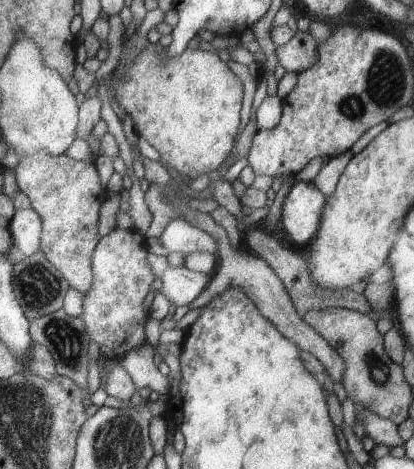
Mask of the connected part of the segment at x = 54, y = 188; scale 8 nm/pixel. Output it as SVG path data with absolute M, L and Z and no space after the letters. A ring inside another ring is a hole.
M47 150L37 151L35 154L24 154L17 167L16 182L20 191L30 197L32 205L43 219L43 232L41 235L41 250L47 258L58 268L67 278L71 287L87 294L94 283L93 255L101 240L98 235L98 221L100 221L100 207L102 199L100 193L104 193L103 181L96 169L96 164L72 159L66 154L53 156Z

